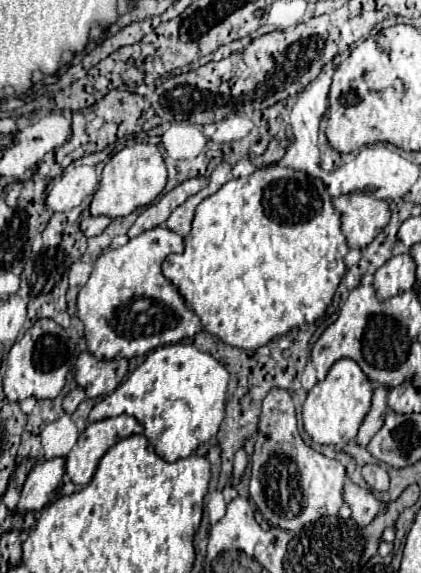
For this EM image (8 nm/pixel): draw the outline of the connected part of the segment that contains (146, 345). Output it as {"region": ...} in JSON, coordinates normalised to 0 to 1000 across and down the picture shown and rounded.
{"region":[[[373,394],[373,398],[344,401],[325,415],[311,415],[292,433],[249,436],[230,450],[207,496],[188,506],[188,517],[183,517],[183,551],[202,565],[207,607],[226,625],[235,625],[235,628],[330,625],[378,604],[420,600],[420,597],[477,579],[482,569],[477,569],[473,551],[439,531],[425,506],[382,475],[387,454],[401,443],[430,440],[435,433],[439,433],[435,415],[420,405],[401,401],[397,394]]]}

